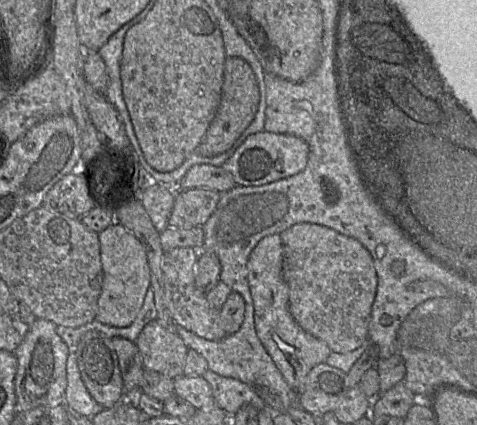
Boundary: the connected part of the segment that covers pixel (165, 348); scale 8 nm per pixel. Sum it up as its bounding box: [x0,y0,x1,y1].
[135,320,188,380]

